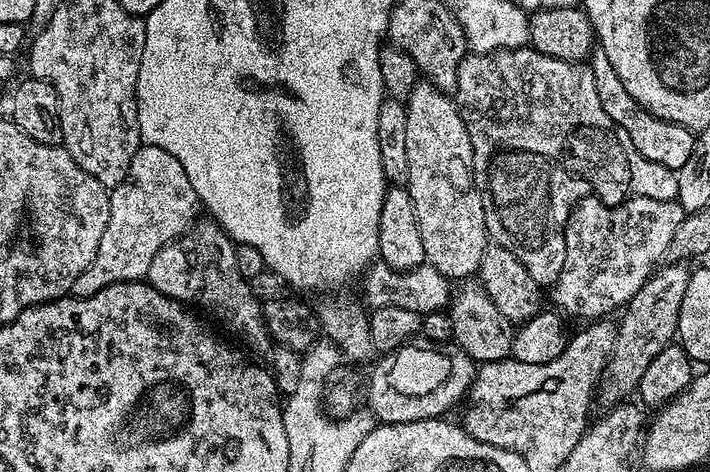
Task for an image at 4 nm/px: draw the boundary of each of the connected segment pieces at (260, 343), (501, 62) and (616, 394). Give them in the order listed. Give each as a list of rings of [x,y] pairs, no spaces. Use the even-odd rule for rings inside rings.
[[[204,218],[194,223],[179,239],[171,240],[158,250],[146,280],[154,290],[177,300],[179,304],[209,312],[222,327],[229,328],[250,347],[267,349],[270,337],[262,301],[246,276],[244,280],[240,273],[240,260],[236,257],[236,251],[238,248],[232,237],[215,220]]]
[[[531,46],[500,48],[497,52],[472,52],[465,55],[464,61],[458,66],[454,99],[462,122],[466,126],[466,134],[470,134],[472,176],[476,179],[476,189],[479,190],[482,198],[491,243],[495,247],[510,250],[510,254],[514,254],[514,258],[518,258],[518,262],[526,266],[530,278],[534,278],[537,286],[555,285],[566,258],[564,227],[568,225],[568,215],[581,200],[592,197],[604,201],[605,204],[621,204],[623,200],[630,200],[634,196],[659,200],[674,200],[678,197],[676,172],[666,166],[658,166],[658,162],[650,162],[650,158],[642,158],[642,154],[634,150],[634,142],[630,142],[630,134],[626,134],[626,130],[622,130],[622,126],[618,126],[618,122],[614,122],[614,118],[610,118],[610,114],[602,110],[602,101],[598,98],[598,89],[594,86],[594,74],[587,63],[550,58]]]
[[[667,263],[657,267],[648,280],[638,290],[634,298],[628,305],[625,305],[622,318],[618,320],[616,334],[614,340],[614,350],[608,359],[607,366],[601,376],[600,385],[597,388],[597,401],[604,404],[617,405],[628,392],[635,391],[639,385],[642,374],[650,366],[650,362],[654,360],[655,355],[660,354],[666,345],[673,343],[677,337],[678,317],[681,313],[682,296],[686,294],[686,287],[689,286],[689,278],[691,269],[685,263]]]

